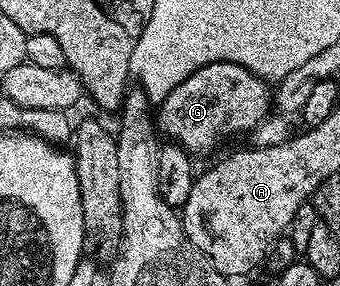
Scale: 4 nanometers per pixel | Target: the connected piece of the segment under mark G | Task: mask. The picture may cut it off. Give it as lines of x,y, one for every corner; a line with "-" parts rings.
217,61
200,67
184,83
180,83
168,94
156,109
157,132
163,138
182,146
190,155
210,153
221,141
234,137
237,133
249,134
261,125
272,113
272,89
263,78
252,71
240,67
240,63

